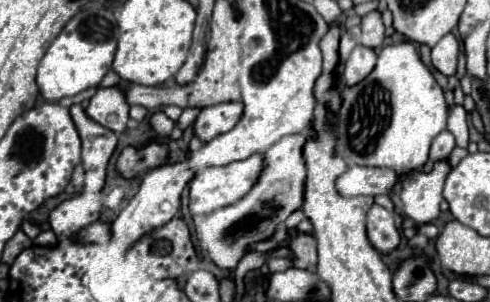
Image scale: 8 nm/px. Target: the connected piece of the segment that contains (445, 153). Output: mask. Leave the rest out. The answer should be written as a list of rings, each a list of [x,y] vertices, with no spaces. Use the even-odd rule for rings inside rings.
[[[445,129],[445,131],[441,131],[437,137],[435,137],[435,141],[433,141],[433,145],[431,145],[431,159],[423,165],[423,171],[429,171],[431,167],[433,167],[433,161],[439,161],[439,159],[447,159],[449,157],[449,153],[453,151],[453,147],[455,147],[455,137]]]

